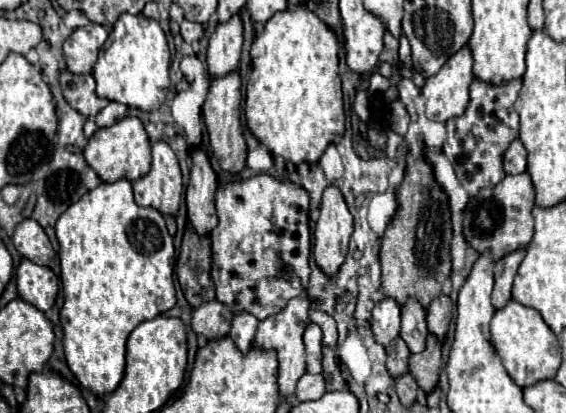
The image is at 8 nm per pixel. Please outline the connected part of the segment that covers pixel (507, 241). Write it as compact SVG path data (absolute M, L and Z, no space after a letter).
M529 173L507 175L499 185L491 189L481 189L475 197L469 199L463 211L463 235L469 247L479 255L489 253L493 261L499 261L507 253L523 249L533 239L533 203L535 191Z

